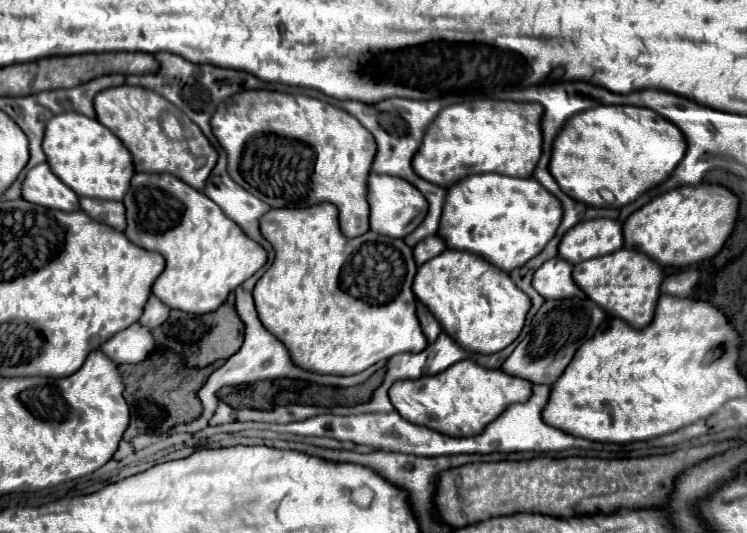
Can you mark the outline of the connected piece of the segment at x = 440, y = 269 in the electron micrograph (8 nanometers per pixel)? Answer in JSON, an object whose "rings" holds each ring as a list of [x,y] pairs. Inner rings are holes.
{"rings":[[[447,249],[423,263],[413,281],[413,293],[431,309],[443,331],[473,353],[497,353],[511,345],[519,337],[531,309],[529,297],[513,285],[509,273],[457,249]]]}

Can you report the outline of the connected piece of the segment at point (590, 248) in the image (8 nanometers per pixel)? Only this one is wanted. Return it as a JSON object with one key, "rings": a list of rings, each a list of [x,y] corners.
{"rings":[[[589,219],[565,233],[559,245],[559,255],[573,265],[603,257],[623,247],[621,223],[615,219]]]}

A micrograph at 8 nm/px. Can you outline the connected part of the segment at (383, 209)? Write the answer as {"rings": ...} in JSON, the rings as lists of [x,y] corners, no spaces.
{"rings":[[[371,173],[369,177],[369,207],[371,207],[371,231],[397,239],[403,239],[411,231],[415,231],[419,223],[425,219],[429,209],[423,193],[417,187],[413,187],[409,181],[377,173]]]}

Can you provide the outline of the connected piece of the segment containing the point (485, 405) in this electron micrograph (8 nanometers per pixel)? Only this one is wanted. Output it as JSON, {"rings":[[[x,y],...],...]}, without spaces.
{"rings":[[[465,359],[433,377],[393,383],[393,387],[389,389],[389,399],[399,415],[407,421],[425,425],[443,435],[465,437],[481,433],[509,405],[527,401],[533,393],[531,387],[533,385],[525,379],[511,377],[501,369],[485,369],[471,359]]]}

